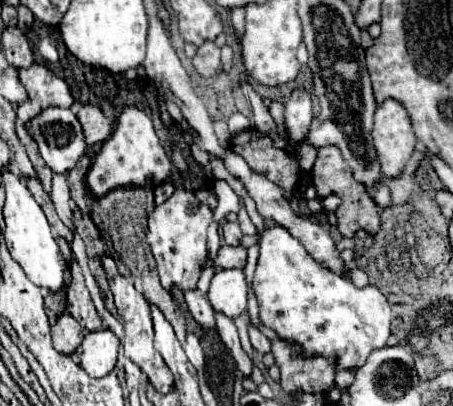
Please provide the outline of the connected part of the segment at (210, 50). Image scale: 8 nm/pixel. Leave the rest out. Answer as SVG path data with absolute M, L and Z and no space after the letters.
M204 42L196 56L192 58L196 70L204 76L204 78L210 78L216 74L216 70L220 68L220 48L214 44L214 42Z

